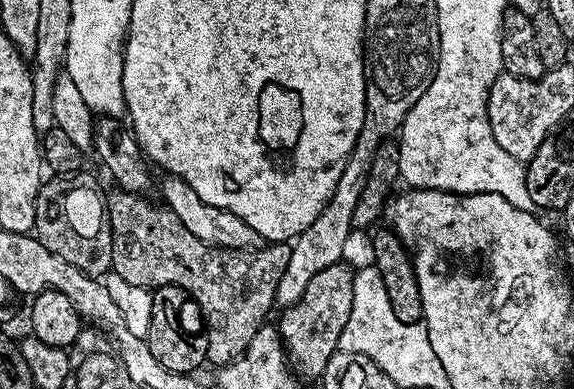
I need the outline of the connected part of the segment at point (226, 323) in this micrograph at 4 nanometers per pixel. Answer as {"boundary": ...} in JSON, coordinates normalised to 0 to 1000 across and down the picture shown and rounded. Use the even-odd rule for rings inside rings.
{"boundary":[[[199,486],[188,501],[188,540],[192,545],[192,586],[195,589],[195,697],[197,704],[216,712],[228,733],[244,733],[274,743],[286,733],[307,733],[321,743],[333,771],[345,776],[352,797],[352,820],[359,828],[359,918],[373,938],[406,933],[422,915],[411,897],[422,892],[427,902],[446,866],[446,856],[465,828],[463,807],[470,787],[479,787],[484,763],[488,712],[495,712],[495,692],[502,692],[502,661],[509,635],[503,622],[470,625],[434,645],[366,635],[352,625],[348,609],[334,609],[321,578],[314,578],[314,558],[300,548],[294,532],[280,519],[267,522],[254,501],[232,501],[223,491]]]}

